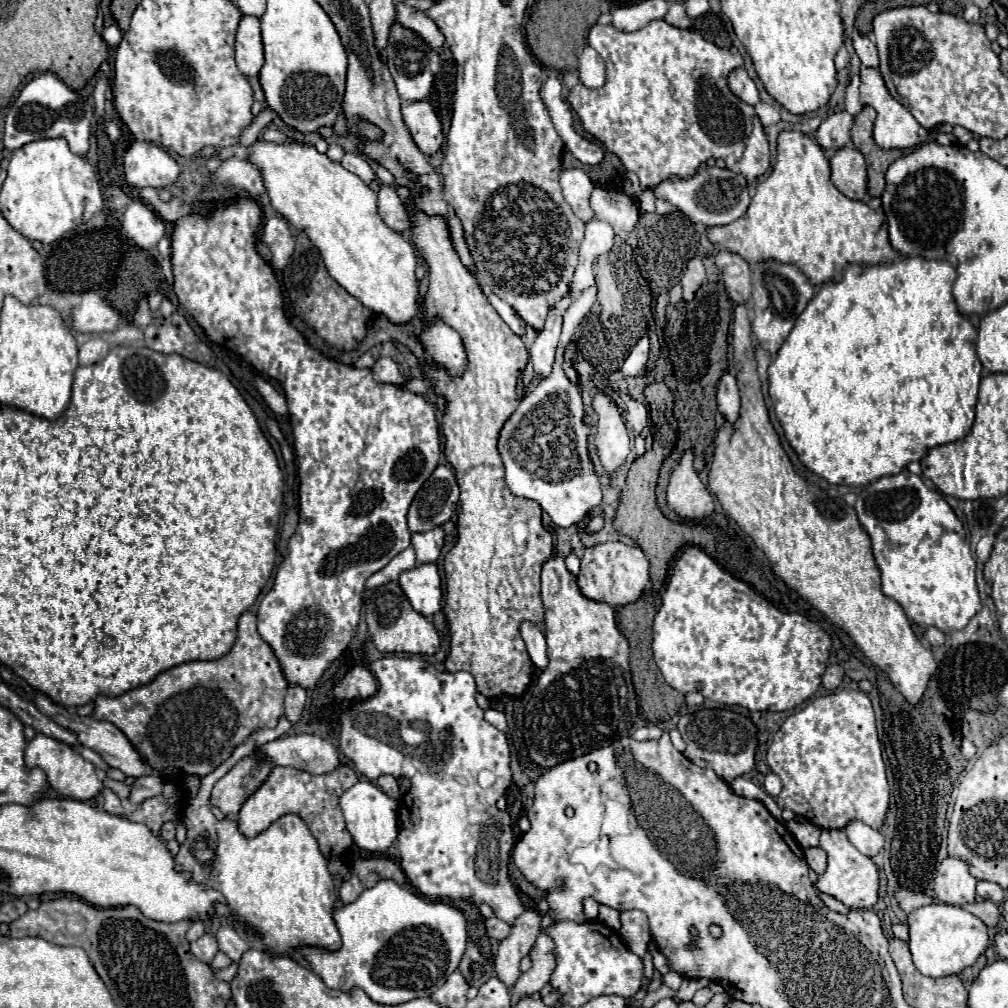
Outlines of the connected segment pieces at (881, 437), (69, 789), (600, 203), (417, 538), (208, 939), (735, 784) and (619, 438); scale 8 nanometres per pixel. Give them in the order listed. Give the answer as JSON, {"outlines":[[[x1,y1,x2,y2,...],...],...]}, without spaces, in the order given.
{"outlines":[[[902,257,898,263,890,265,848,265,840,283,826,283,812,297,804,313,796,319,788,339,772,359,768,368,769,395,774,403,774,411,790,447,796,451,798,459,816,475,824,477,828,483,838,485,866,485,878,477,896,475,908,467,912,461,920,461,932,447,946,445,958,439,964,439,970,433,978,383,982,365,976,355,976,329,968,319,958,313,958,307,952,297,952,285,956,281,956,271,948,261,926,261,922,257]],[[36,735,28,747,26,747,26,767,32,769,32,767,40,767,44,773,46,773,46,779,48,779,48,787,56,793,60,793,62,797,70,797,70,799,78,799,78,801,90,801,94,799,100,789,102,789,102,783,100,779,96,777,96,767,92,763,88,763,86,759,82,759,82,755,78,755,70,745,62,743,62,741,56,741,52,737,46,737,46,735]],[[596,187,590,205,596,213,596,219,608,221,614,227,616,235,622,239,626,239,626,235,634,229,640,215,636,201,618,189]],[[432,529,428,533,414,533,412,535,412,547,416,551,418,565,436,563,440,557,440,551,444,547,444,531]],[[206,933,206,935,200,937,198,941,194,941,194,943,190,945,190,949,192,949,192,953,194,953,200,961,210,963,210,961,214,959,214,955,218,953,218,943,216,943,216,937,214,937,214,935]],[[744,777,734,779,734,781,730,783,730,787,732,787,732,791,734,791,736,795,740,795,740,797,758,799,758,801,766,803,766,807,768,807,768,809,774,813,774,817,776,817,776,819,780,819,780,809,776,807,776,803,774,803,774,809,772,809,772,799,770,799,770,797,764,793,764,789,762,789,762,787,754,785,752,781,748,781,748,779,744,779]],[[594,389,594,401,590,405,598,415,594,443,600,455,600,463,606,473,612,475,624,465,626,455,630,453,630,435,624,425,620,407,606,391]]]}

